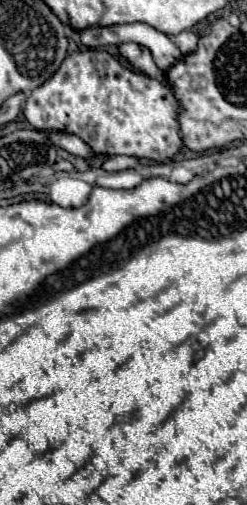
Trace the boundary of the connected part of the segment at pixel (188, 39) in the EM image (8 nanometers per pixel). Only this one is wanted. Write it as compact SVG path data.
M182 31L182 33L174 35L172 41L176 43L176 47L182 53L192 53L196 49L196 45L198 45L198 35L194 31Z

